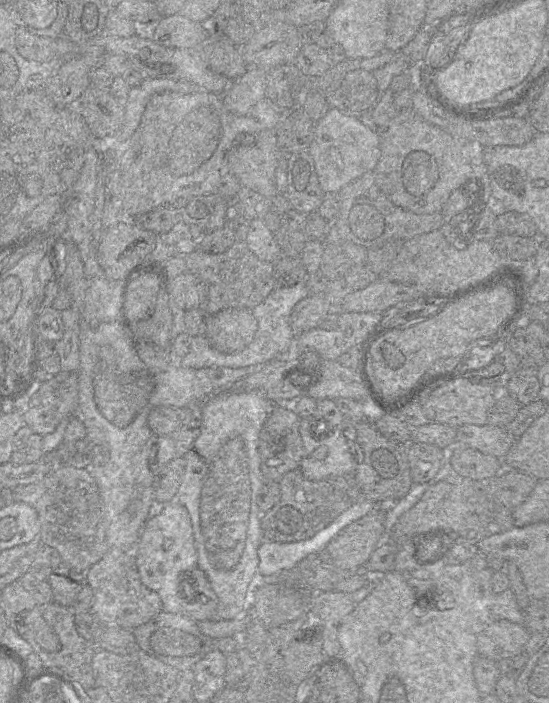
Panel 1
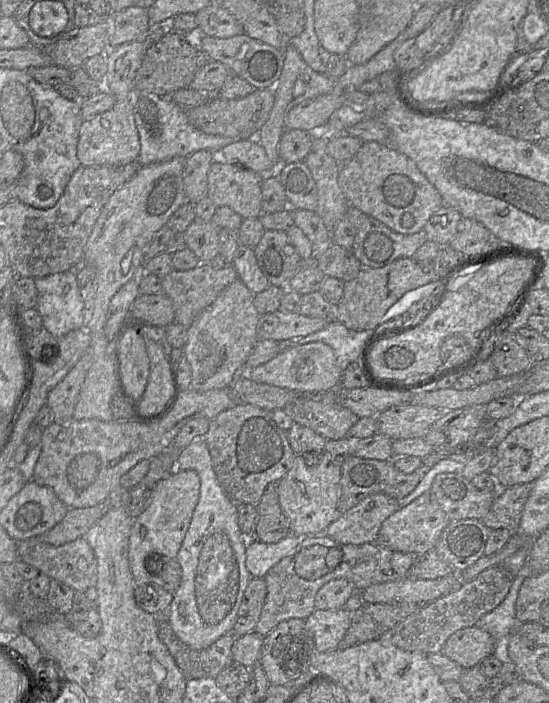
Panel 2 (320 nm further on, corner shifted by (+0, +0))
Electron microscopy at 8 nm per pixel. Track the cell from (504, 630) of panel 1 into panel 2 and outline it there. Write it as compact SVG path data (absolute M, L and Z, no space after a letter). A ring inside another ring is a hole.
M477 627L463 628L446 641L442 652L464 669L479 667L487 657L497 653L501 644L487 631Z

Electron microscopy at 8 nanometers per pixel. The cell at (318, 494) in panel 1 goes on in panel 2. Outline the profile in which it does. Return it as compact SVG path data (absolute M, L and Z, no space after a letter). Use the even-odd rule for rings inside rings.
M279 482L267 485L257 504L258 520L255 540L263 543L277 543L293 534L289 519L279 504Z

